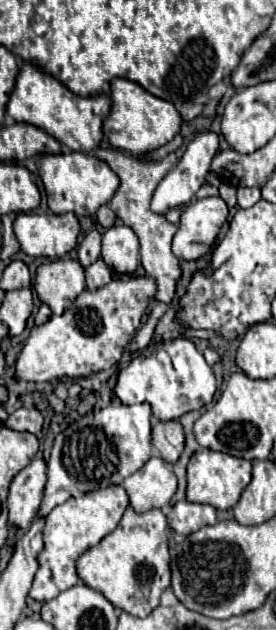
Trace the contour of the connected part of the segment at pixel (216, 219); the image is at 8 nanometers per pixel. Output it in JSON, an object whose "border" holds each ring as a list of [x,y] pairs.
{"border":[[[221,197],[191,201],[181,213],[179,231],[173,237],[173,253],[181,261],[197,261],[207,255],[229,209]]]}

